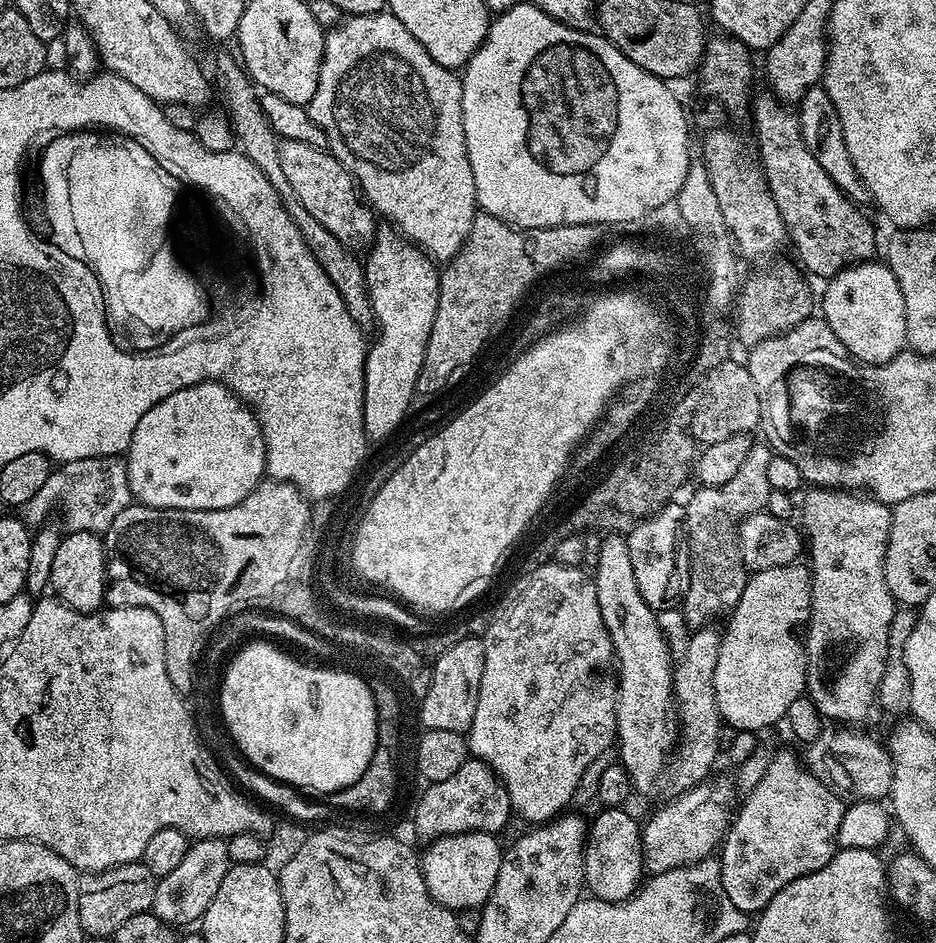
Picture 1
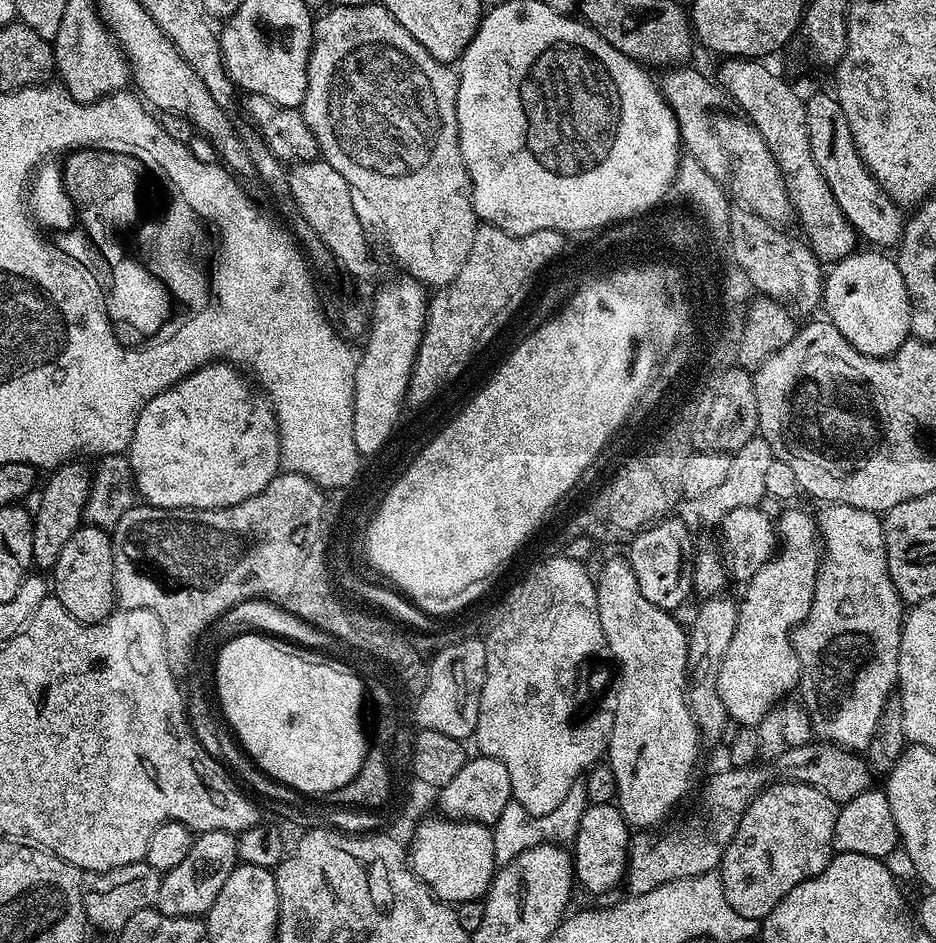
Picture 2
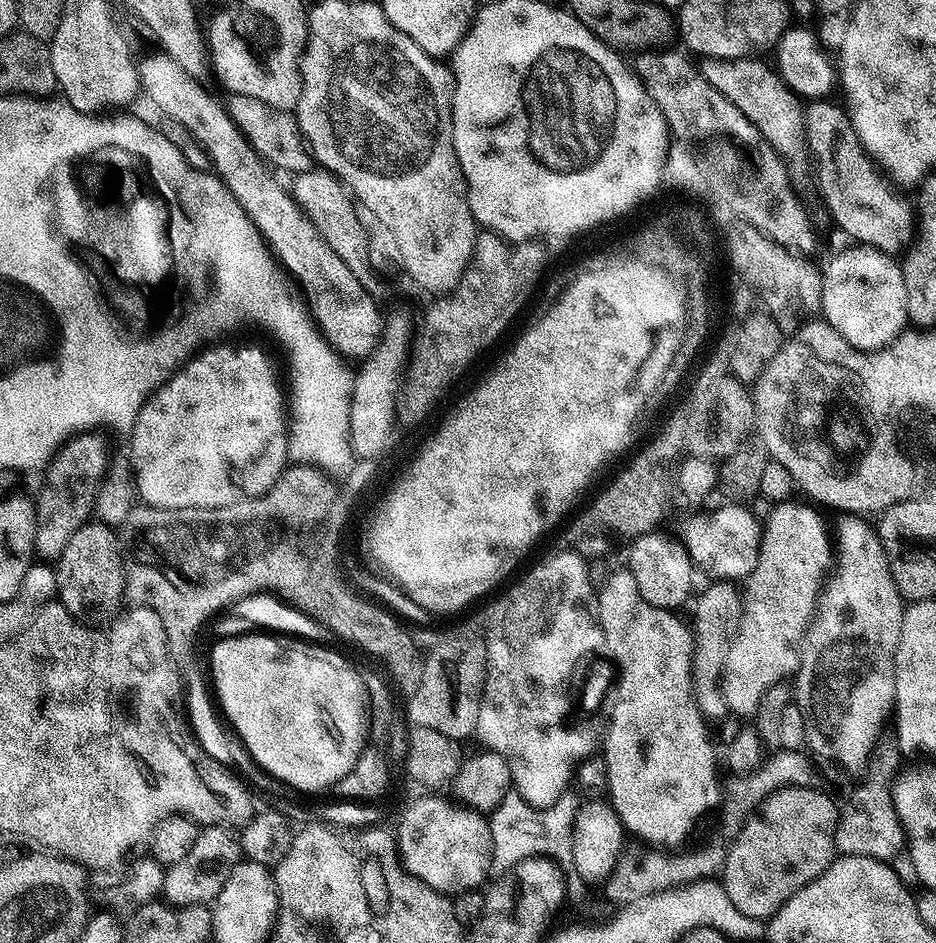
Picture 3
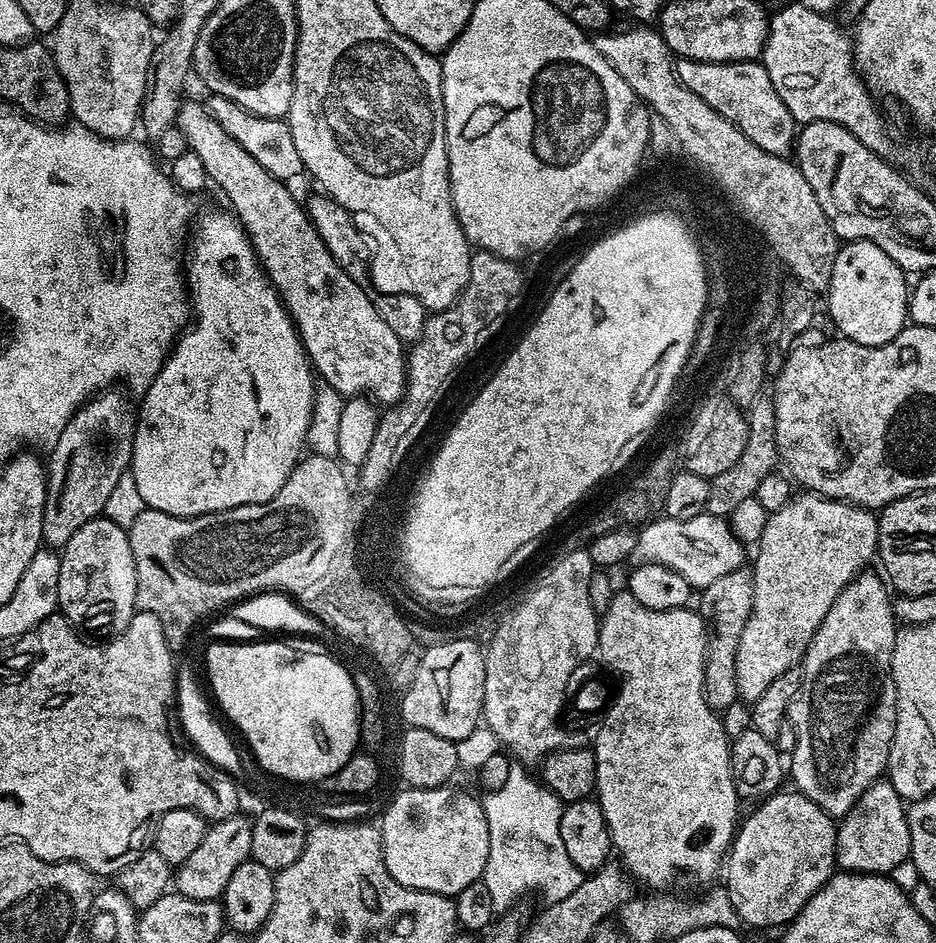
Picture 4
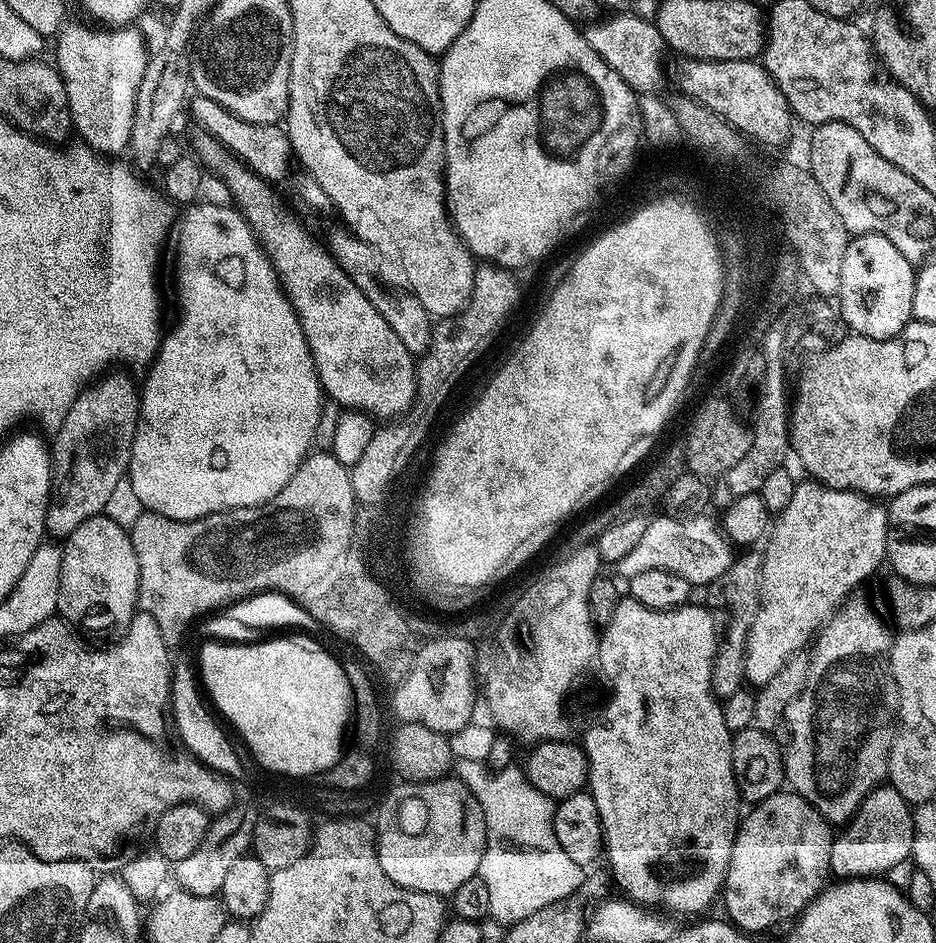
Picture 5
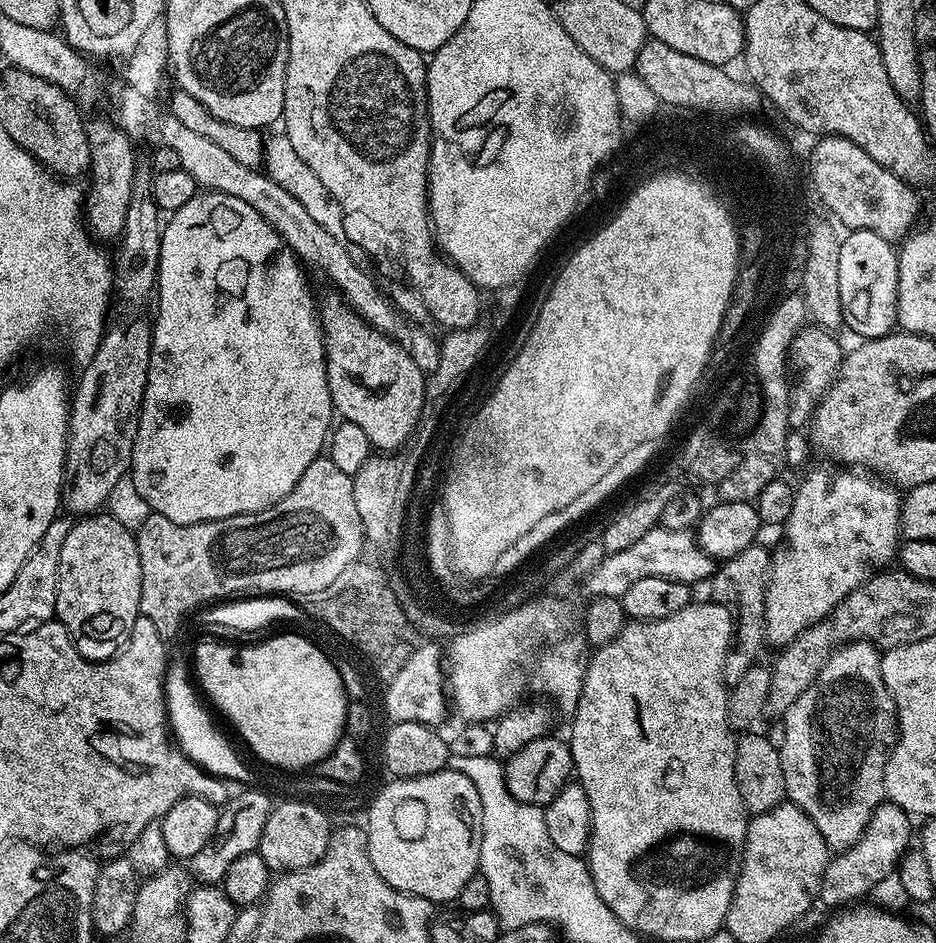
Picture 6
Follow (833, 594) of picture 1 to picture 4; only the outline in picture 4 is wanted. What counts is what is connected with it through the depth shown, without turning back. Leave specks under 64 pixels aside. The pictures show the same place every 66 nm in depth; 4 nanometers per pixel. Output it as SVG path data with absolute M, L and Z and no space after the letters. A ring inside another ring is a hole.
M872 570L861 572L838 594L838 598L834 598L834 604L830 606L826 618L822 618L822 626L818 626L814 638L809 642L808 648L804 652L802 667L799 669L800 692L788 706L786 718L794 726L794 734L796 735L796 745L790 753L790 780L796 783L793 784L795 791L801 792L806 798L810 798L810 802L814 802L822 810L826 810L826 814L833 818L844 817L852 809L854 802L858 802L858 798L862 798L864 791L874 781L885 775L890 758L890 746L896 729L896 687L892 681L892 651L896 641L898 621L894 611L893 597L891 595L888 597L889 585L879 575L877 576L872 573Z

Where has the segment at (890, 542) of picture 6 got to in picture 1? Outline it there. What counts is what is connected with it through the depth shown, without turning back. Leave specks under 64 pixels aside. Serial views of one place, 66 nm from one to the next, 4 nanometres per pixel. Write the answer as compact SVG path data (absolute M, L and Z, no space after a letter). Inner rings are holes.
M803 563L787 564L786 566L778 566L777 568L767 568L761 572L753 572L749 575L746 582L746 590L742 590L742 598L738 598L736 607L732 609L727 617L728 629L725 627L720 640L720 649L718 650L718 666L714 669L714 694L718 702L718 710L720 711L720 719L729 728L735 728L742 732L763 733L763 728L768 728L771 724L776 724L787 717L790 705L794 703L794 698L805 695L808 687L808 663L806 662L806 654L804 653L804 645L801 637L796 636L796 627L807 625L808 615L812 612L812 573L807 567L803 568Z

